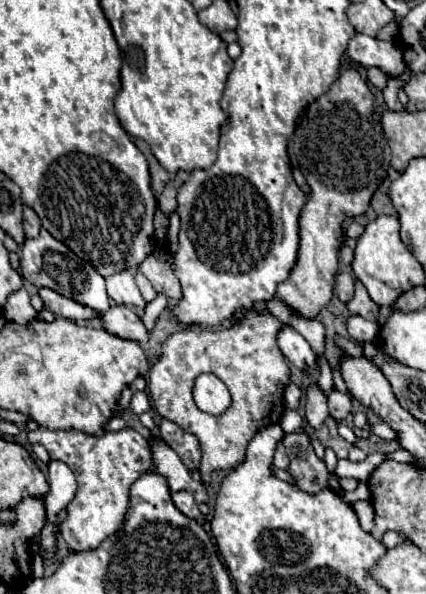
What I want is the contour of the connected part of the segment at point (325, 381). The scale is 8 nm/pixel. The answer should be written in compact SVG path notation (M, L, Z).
M321 357L319 359L319 379L317 379L317 385L321 387L321 393L325 397L329 397L329 393L333 391L333 377L331 377L331 369L327 365L327 361Z

